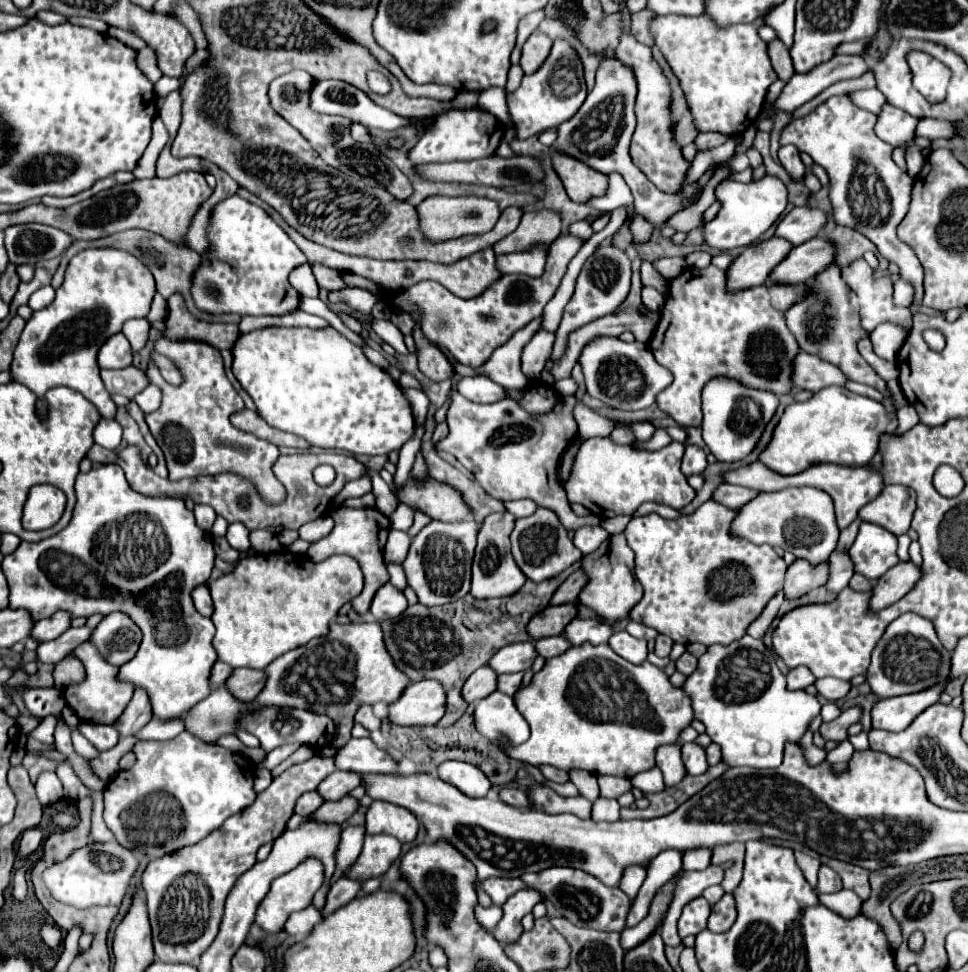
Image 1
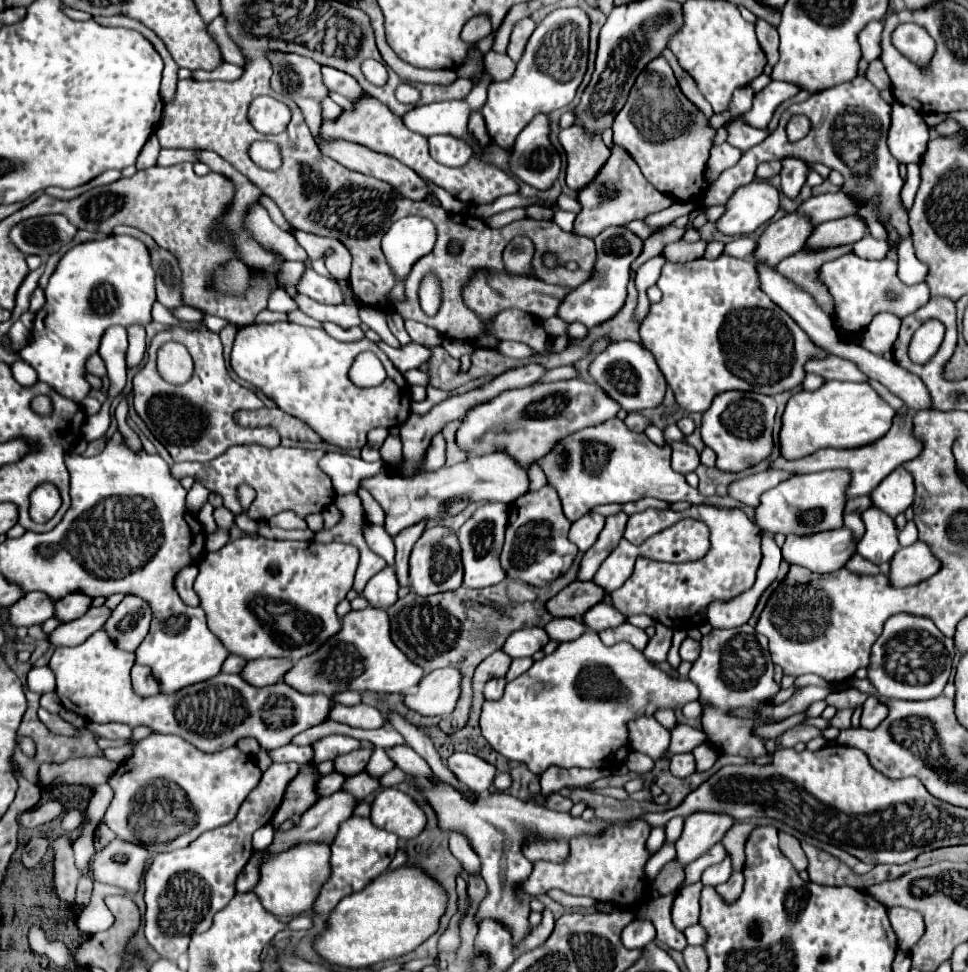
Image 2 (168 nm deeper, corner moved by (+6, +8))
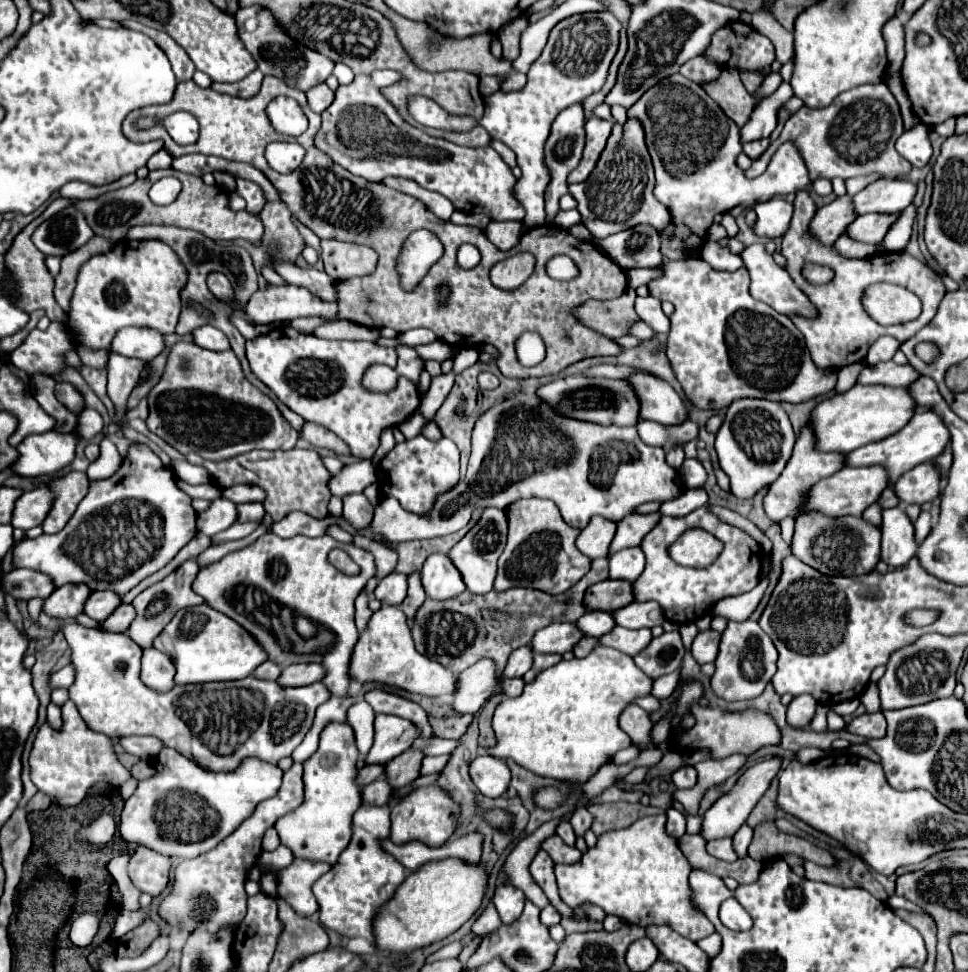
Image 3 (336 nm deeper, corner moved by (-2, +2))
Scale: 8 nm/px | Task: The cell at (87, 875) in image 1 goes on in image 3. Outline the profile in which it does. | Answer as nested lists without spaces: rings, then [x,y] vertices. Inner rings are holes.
[[[138,846],[130,858],[128,872],[136,888],[152,896],[160,896],[170,882],[170,864],[170,858],[146,846]]]

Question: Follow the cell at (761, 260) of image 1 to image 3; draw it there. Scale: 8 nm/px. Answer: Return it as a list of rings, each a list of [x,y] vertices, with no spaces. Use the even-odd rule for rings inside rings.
[[[844,194],[830,202],[828,206],[822,206],[814,220],[810,222],[810,232],[818,236],[822,244],[834,244],[848,228],[848,222],[854,220],[854,206],[852,206],[852,196]]]

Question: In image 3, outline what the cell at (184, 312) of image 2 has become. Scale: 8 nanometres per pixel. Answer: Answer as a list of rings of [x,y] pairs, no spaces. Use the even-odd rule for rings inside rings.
[[[232,316],[231,322],[234,322],[234,326],[240,330],[240,334],[246,338],[246,340],[252,340],[252,338],[258,338],[258,336],[264,336],[270,332],[272,326],[254,326],[250,322],[246,322],[242,316]]]

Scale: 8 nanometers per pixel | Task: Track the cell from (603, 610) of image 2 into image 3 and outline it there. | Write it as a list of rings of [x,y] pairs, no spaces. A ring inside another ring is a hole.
[[[632,602],[630,606],[624,606],[614,612],[616,624],[624,628],[654,628],[660,626],[666,616],[660,618],[660,606],[658,602]]]

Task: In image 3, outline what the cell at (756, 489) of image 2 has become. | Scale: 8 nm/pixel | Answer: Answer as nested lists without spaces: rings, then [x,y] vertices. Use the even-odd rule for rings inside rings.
[[[804,424],[800,430],[800,436],[796,440],[794,446],[794,454],[790,458],[790,462],[786,464],[782,476],[774,482],[774,486],[768,488],[768,494],[764,496],[764,510],[766,514],[774,520],[780,522],[786,516],[796,516],[798,510],[802,508],[802,502],[806,500],[806,494],[810,490],[810,486],[814,486],[818,480],[828,478],[830,474],[842,470],[846,466],[846,456],[838,454],[838,452],[820,452],[816,450],[816,438],[814,438],[814,430],[812,424]]]

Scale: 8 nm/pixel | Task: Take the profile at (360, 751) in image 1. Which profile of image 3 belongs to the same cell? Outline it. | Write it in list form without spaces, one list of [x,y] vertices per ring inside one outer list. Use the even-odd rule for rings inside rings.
[[[330,722],[320,734],[320,748],[304,762],[304,804],[274,824],[282,844],[288,846],[296,858],[334,864],[352,840],[352,816],[362,804],[362,788],[356,782],[356,762],[358,748],[354,730],[344,722]]]

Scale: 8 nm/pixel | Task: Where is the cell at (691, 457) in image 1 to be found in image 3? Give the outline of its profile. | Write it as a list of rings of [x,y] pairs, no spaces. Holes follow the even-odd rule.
[[[684,458],[682,466],[678,468],[678,476],[686,488],[702,488],[706,482],[706,470],[698,458]]]

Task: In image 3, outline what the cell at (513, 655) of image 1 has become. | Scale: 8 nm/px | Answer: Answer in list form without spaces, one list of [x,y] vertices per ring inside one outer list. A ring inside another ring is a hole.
[[[556,622],[536,632],[530,646],[538,654],[564,654],[570,652],[584,634],[570,622]]]

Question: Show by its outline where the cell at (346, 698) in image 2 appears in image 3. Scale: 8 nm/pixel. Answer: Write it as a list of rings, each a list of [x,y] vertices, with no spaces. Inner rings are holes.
[[[264,534],[250,546],[230,552],[222,560],[200,568],[192,582],[192,590],[200,594],[214,610],[242,624],[266,648],[270,660],[280,666],[294,664],[298,656],[290,654],[288,650],[282,650],[282,646],[278,646],[278,640],[274,638],[274,634],[270,634],[270,630],[262,630],[262,626],[246,618],[244,614],[236,612],[232,602],[234,588],[238,584],[256,586],[260,590],[266,590],[266,594],[278,600],[278,604],[290,606],[290,610],[306,614],[306,618],[314,618],[314,622],[322,622],[322,626],[326,626],[334,634],[334,644],[326,654],[314,654],[314,662],[320,662],[326,668],[326,678],[322,682],[328,686],[328,690],[336,696],[346,696],[350,684],[350,654],[354,650],[354,644],[358,642],[358,630],[354,626],[354,600],[372,576],[374,576],[374,556],[354,544],[342,544],[330,536],[317,538],[294,536],[284,540],[274,534]],[[334,548],[346,550],[348,556],[360,566],[360,574],[346,576],[340,570],[336,570],[328,562],[328,552]]]

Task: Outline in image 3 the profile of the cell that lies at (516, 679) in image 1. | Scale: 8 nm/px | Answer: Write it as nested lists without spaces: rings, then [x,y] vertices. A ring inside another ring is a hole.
[[[536,654],[536,656],[534,656],[534,666],[524,674],[524,680],[526,680],[526,682],[532,682],[542,670],[546,670],[546,668],[550,668],[550,666],[554,666],[554,664],[558,664],[560,660],[562,660],[560,654]]]

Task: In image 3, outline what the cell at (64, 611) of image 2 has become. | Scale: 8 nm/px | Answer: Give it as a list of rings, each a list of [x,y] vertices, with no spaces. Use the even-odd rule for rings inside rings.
[[[106,590],[106,592],[94,592],[90,594],[86,606],[84,606],[84,612],[94,618],[94,620],[104,620],[108,618],[118,606],[122,604],[122,596],[120,594],[114,594],[112,590]]]

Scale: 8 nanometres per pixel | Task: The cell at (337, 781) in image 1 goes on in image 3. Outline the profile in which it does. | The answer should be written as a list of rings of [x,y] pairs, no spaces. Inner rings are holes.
[[[376,714],[374,720],[374,746],[366,756],[366,764],[386,764],[390,758],[396,758],[412,746],[418,734],[418,726],[412,726],[410,720],[402,720],[390,714]]]

